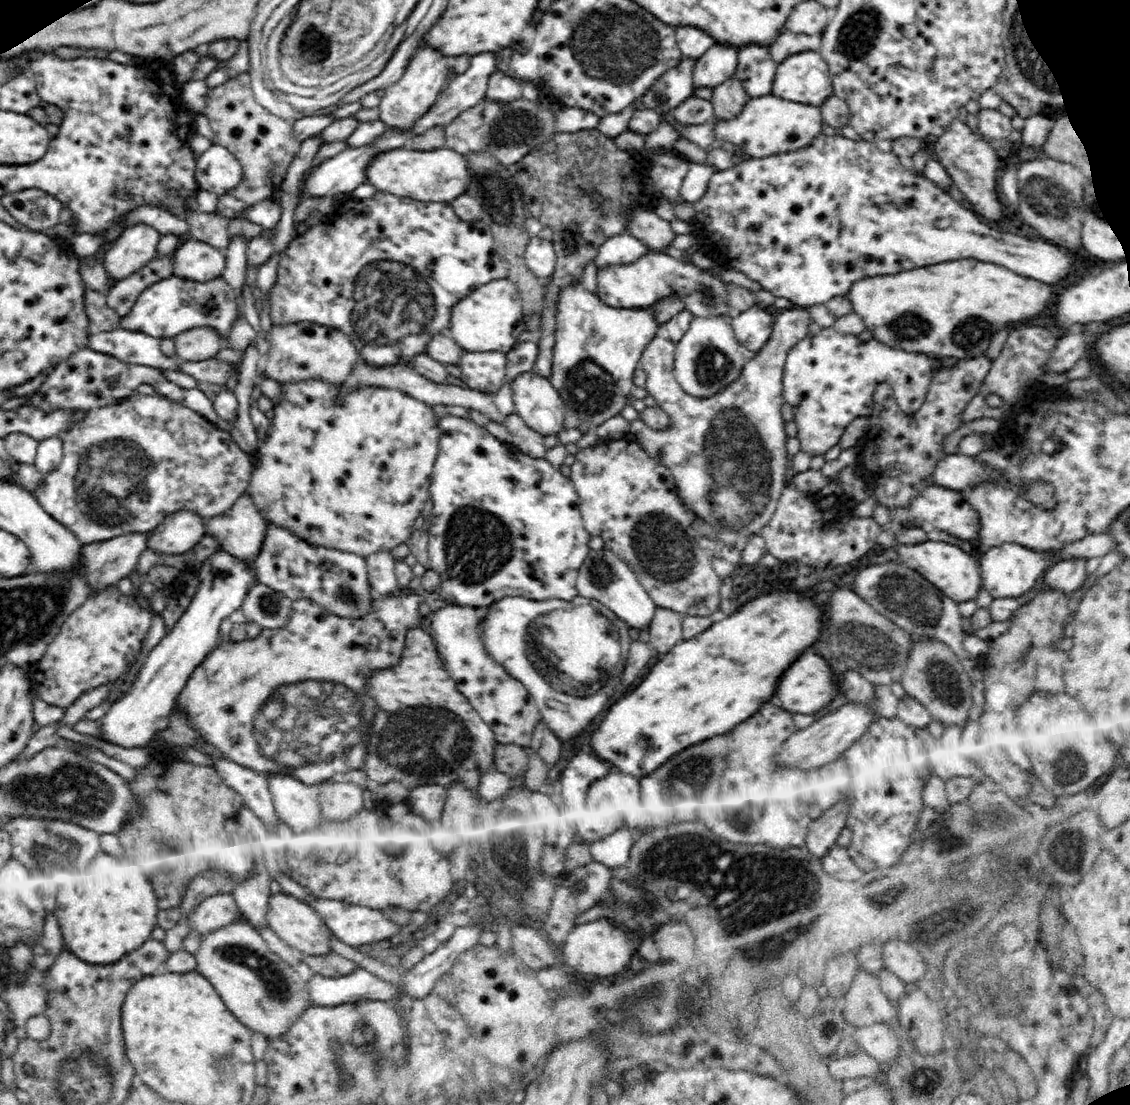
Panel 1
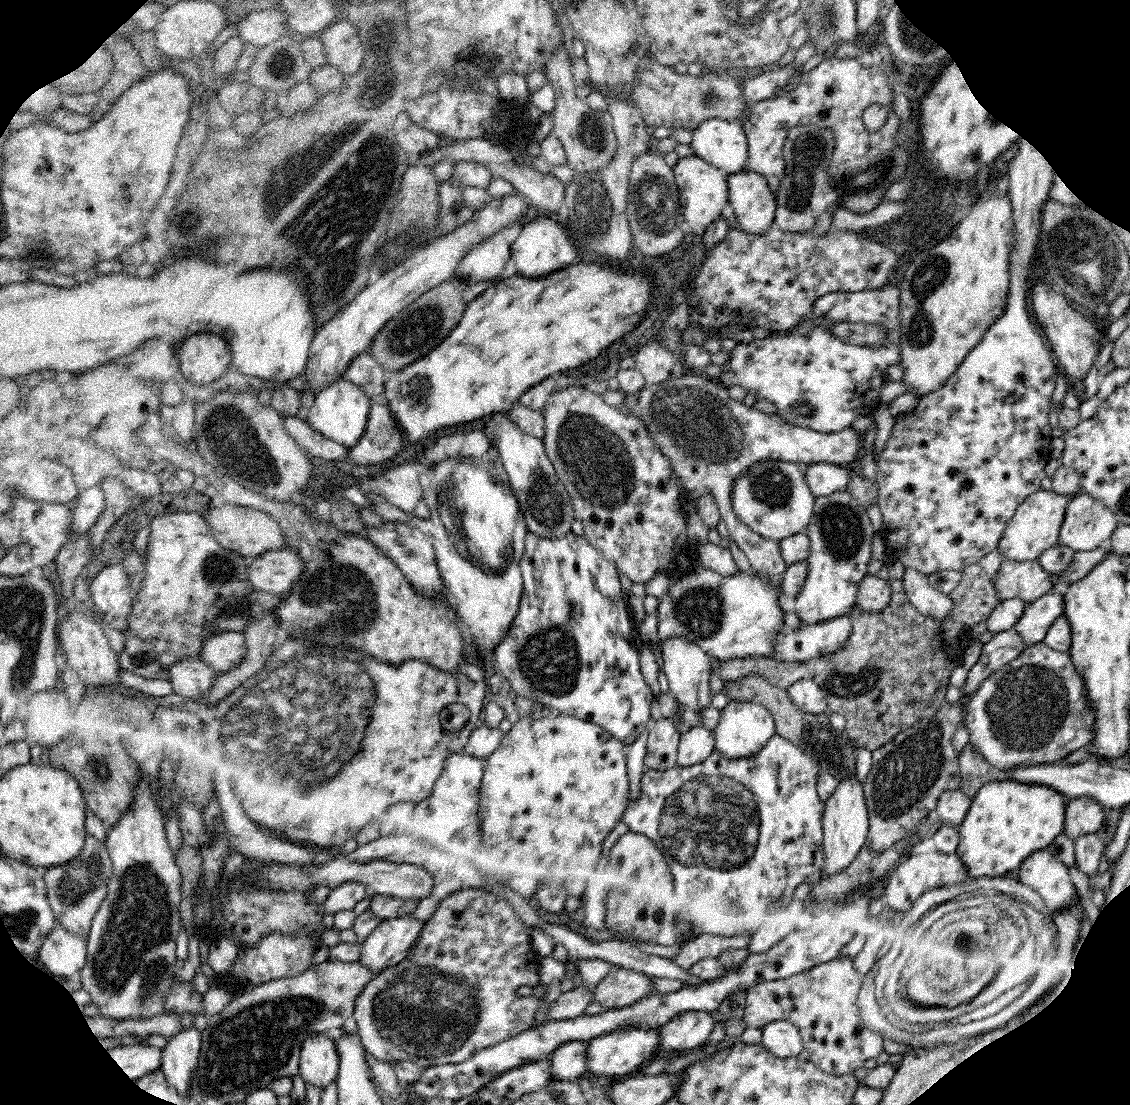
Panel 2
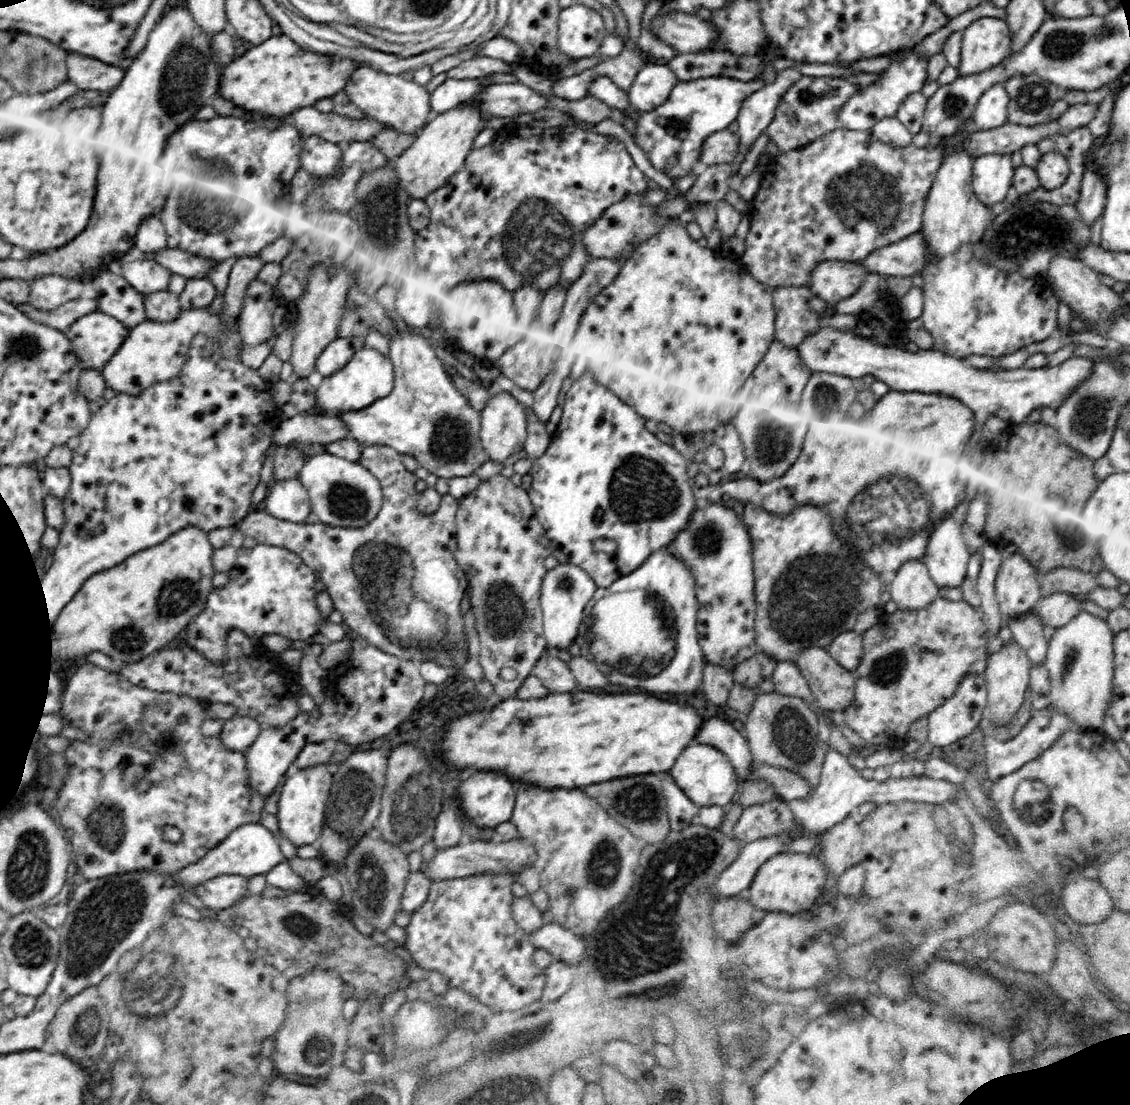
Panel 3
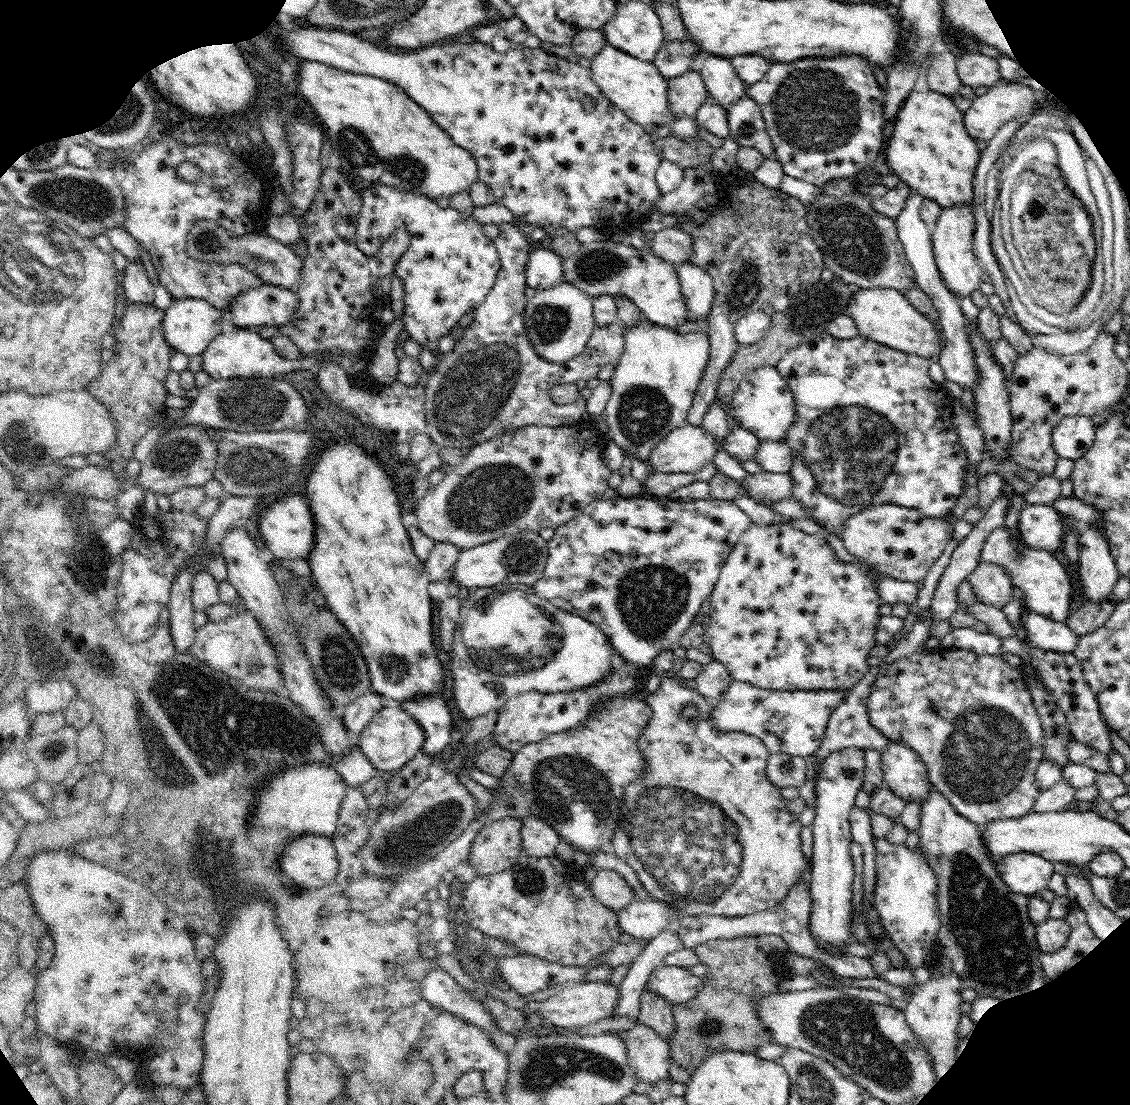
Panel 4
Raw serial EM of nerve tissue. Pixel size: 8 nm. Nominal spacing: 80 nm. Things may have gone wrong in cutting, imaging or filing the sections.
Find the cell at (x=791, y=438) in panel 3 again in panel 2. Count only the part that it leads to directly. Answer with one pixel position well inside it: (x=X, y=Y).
(x=445, y=819)

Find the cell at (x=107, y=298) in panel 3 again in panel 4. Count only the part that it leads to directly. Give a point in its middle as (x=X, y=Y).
(x=672, y=59)

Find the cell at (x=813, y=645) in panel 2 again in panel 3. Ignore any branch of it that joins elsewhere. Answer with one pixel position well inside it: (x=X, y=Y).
(x=336, y=355)

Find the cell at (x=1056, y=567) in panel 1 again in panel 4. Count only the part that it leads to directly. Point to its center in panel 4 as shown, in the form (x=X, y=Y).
(x=138, y=289)

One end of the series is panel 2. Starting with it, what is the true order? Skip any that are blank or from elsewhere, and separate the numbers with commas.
2, 4, 1, 3

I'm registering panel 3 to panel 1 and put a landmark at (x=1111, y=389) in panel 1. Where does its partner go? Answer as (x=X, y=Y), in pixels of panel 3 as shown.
(x=57, y=780)

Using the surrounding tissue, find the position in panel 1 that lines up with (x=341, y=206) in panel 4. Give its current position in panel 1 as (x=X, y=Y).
(x=953, y=391)

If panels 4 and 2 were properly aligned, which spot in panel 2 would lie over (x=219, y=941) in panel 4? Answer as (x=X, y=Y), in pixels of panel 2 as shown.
(x=117, y=286)

